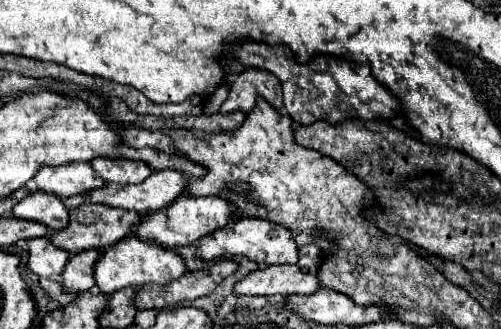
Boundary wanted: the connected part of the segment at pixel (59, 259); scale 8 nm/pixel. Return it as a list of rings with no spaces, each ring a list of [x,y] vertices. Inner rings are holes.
[[[38,237],[28,241],[30,245],[30,257],[28,257],[28,267],[32,273],[38,277],[58,277],[66,263],[70,253],[56,247],[48,237]]]

